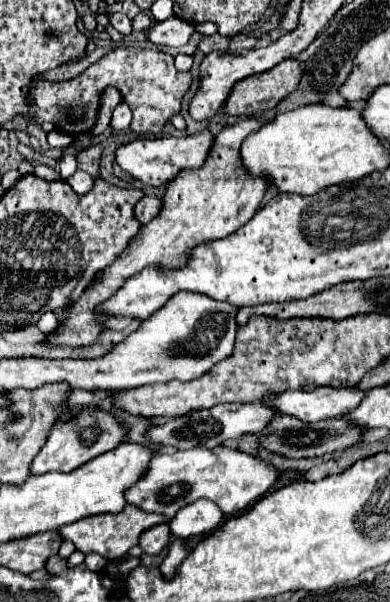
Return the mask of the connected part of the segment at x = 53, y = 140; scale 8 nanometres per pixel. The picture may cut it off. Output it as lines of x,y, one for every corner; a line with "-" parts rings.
55,129
48,133
47,141
51,148
64,148
74,141
74,136

